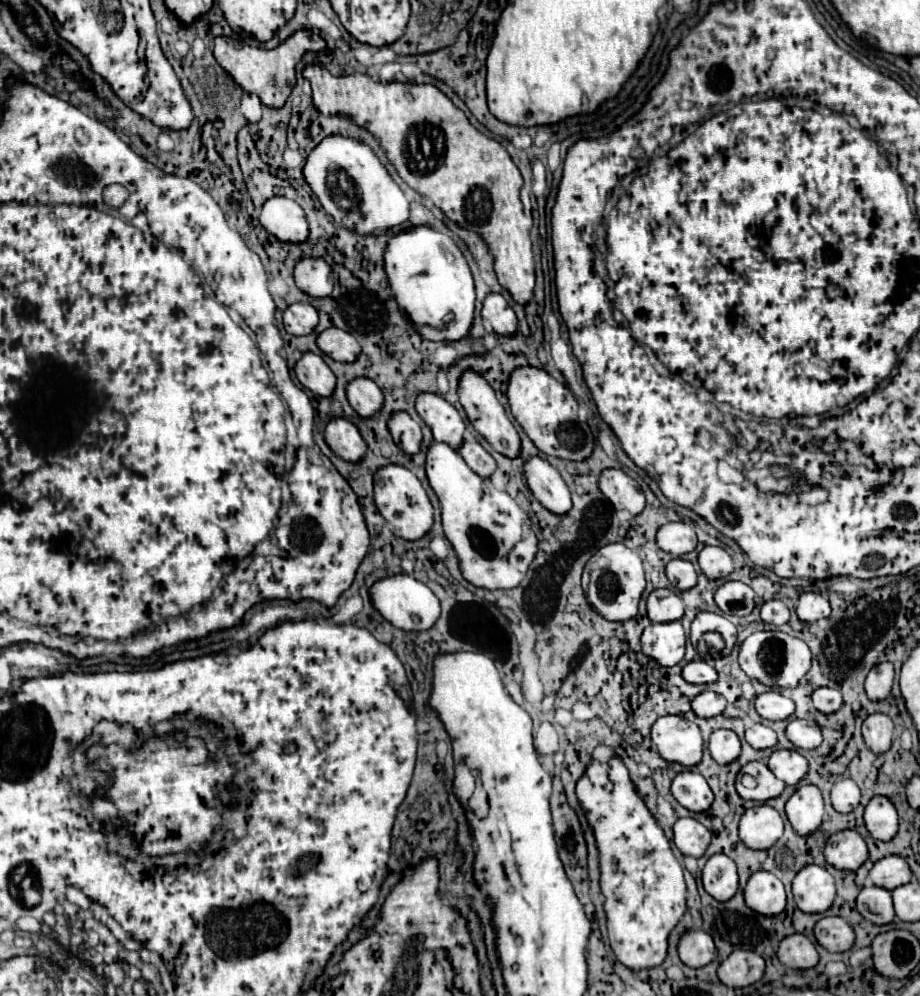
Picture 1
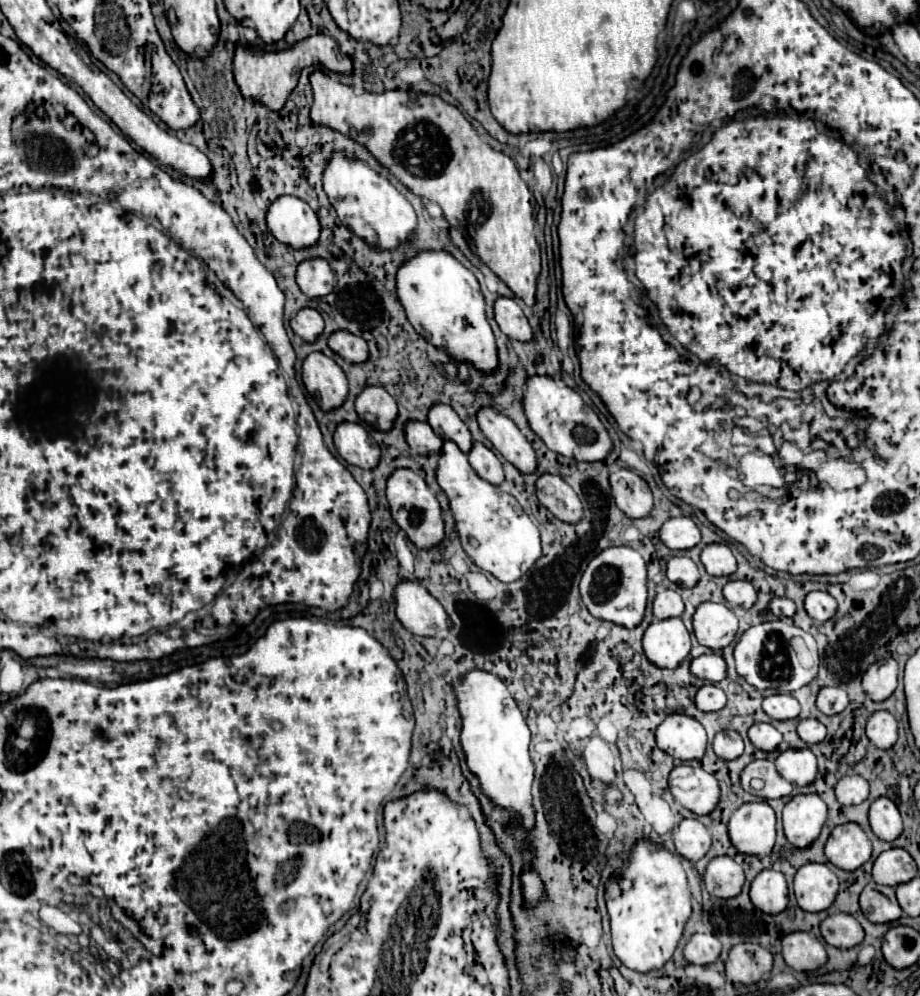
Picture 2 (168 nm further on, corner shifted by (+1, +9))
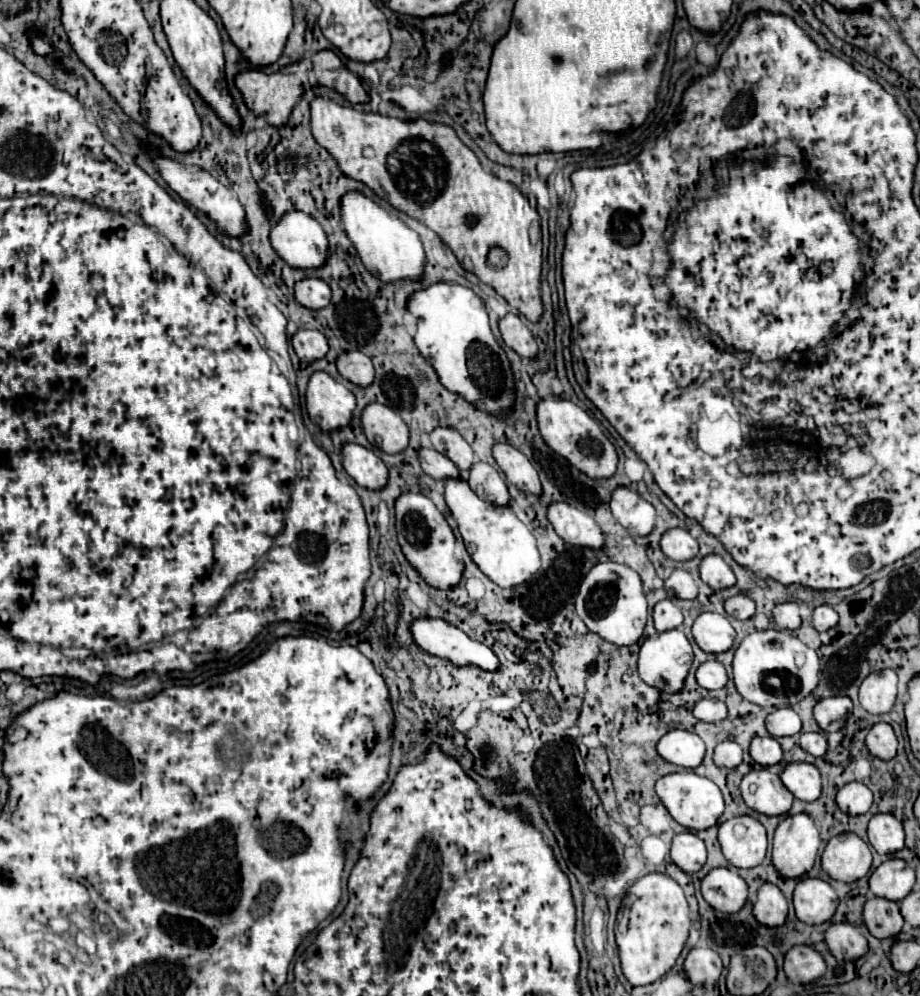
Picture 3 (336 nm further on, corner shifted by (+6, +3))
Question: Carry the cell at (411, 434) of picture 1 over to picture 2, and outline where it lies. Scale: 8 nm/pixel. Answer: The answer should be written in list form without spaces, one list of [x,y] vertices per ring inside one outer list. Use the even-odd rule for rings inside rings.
[[[409,421],[405,427],[405,435],[407,435],[407,443],[413,451],[417,451],[419,455],[439,455],[443,449],[443,439],[439,439],[429,423],[421,423],[421,421]]]

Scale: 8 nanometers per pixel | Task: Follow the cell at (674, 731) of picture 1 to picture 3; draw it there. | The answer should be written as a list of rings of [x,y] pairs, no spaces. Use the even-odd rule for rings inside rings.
[[[672,729],[658,741],[658,755],[684,769],[696,769],[704,759],[704,741],[684,729]]]

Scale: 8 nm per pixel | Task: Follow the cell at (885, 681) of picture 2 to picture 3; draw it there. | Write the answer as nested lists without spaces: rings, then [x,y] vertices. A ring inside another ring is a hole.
[[[892,669],[870,673],[860,685],[860,705],[872,715],[890,711],[896,701],[896,683],[898,677]]]

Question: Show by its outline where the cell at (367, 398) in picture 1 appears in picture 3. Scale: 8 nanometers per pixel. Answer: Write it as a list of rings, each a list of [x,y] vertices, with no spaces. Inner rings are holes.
[[[370,403],[364,407],[362,431],[372,445],[378,445],[384,453],[400,453],[408,445],[408,429],[402,417],[382,403]],[[374,435],[380,435],[380,443],[374,441]]]

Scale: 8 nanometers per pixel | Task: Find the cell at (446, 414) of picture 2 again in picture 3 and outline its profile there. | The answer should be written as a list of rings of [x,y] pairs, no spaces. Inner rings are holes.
[[[436,427],[430,433],[430,441],[436,451],[440,451],[442,455],[446,455],[456,463],[460,475],[466,479],[470,465],[474,465],[474,451],[466,443],[466,439],[452,427]]]

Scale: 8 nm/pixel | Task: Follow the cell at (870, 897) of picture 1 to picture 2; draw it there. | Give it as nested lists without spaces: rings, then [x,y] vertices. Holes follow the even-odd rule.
[[[869,883],[861,893],[861,911],[871,923],[891,923],[901,917],[901,907],[895,897],[893,887]]]

